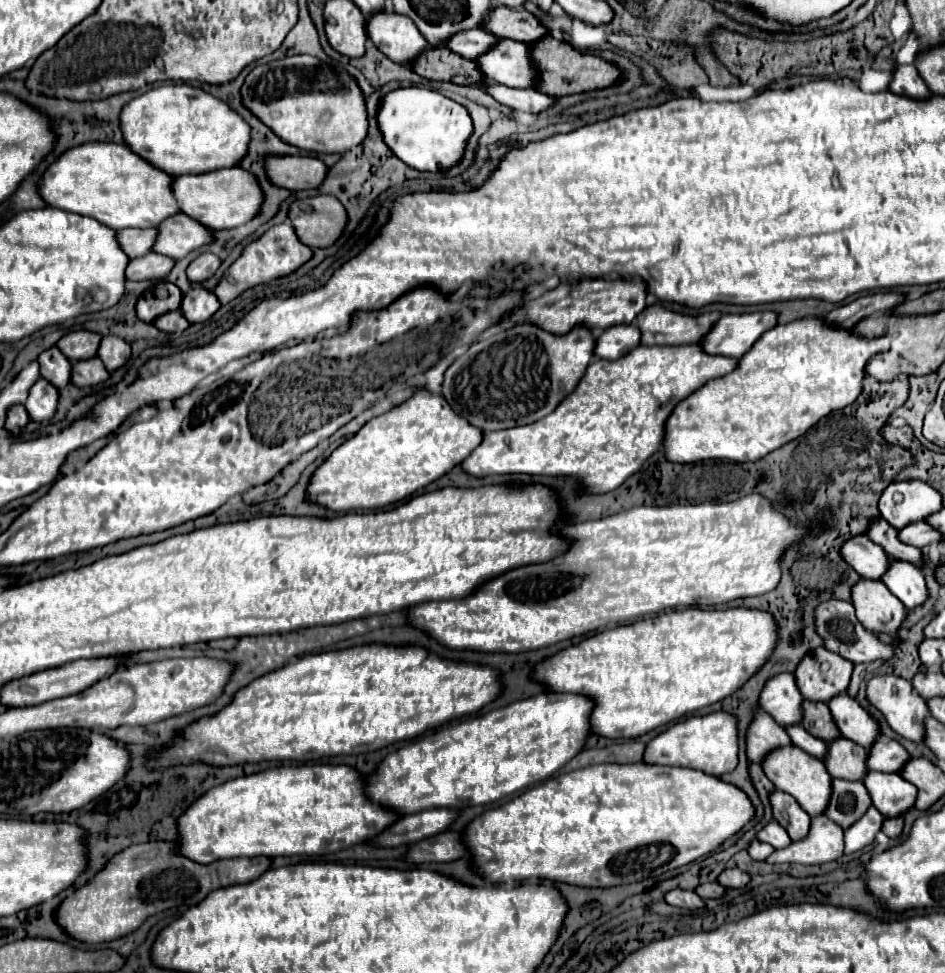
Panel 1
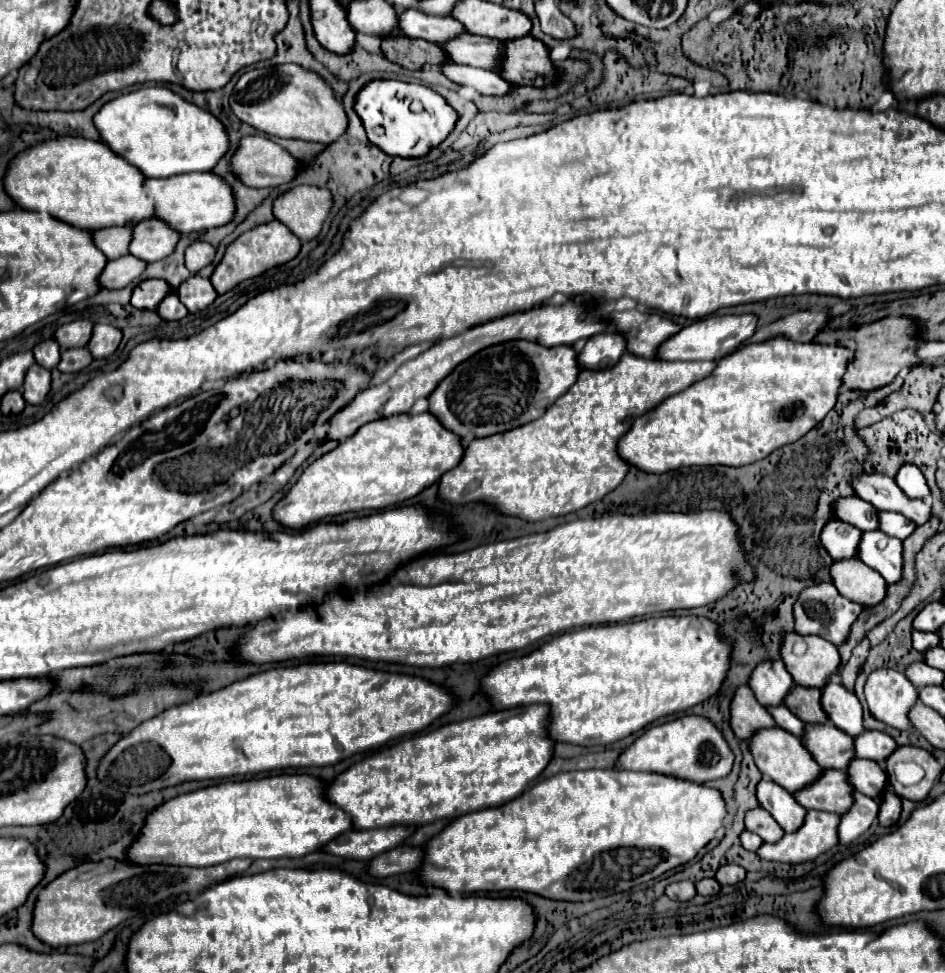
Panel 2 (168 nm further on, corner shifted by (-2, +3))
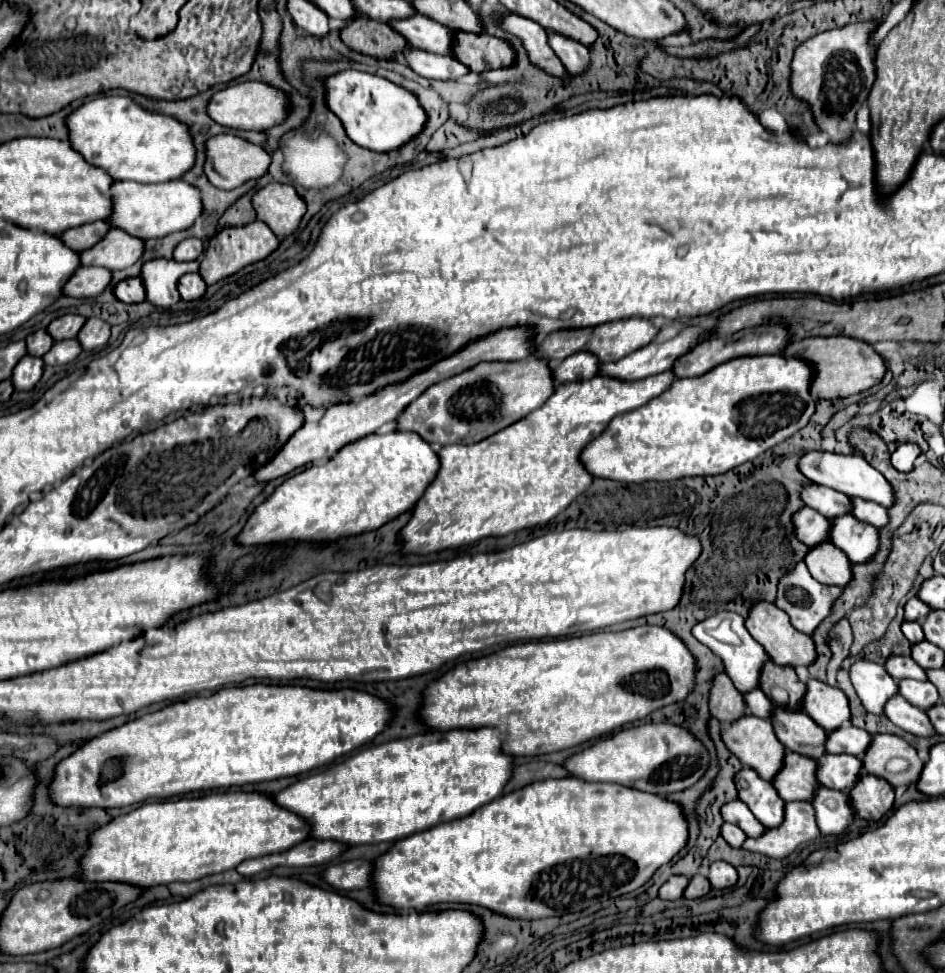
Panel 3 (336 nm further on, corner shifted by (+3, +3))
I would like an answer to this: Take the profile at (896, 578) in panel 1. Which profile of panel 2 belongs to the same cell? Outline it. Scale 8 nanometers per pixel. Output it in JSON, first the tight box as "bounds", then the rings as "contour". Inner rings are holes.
{"bounds":[860,529,902,583],"contour":[[[878,529],[862,533],[860,559],[876,569],[886,583],[896,583],[902,575],[902,541],[896,541],[896,537],[888,537]]]}

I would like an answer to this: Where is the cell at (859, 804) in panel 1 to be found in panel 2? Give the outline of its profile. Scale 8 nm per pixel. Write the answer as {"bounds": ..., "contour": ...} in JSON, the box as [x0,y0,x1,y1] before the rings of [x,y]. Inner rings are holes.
{"bounds":[794,769,854,815],"contour":[[[824,769],[808,789],[800,789],[800,793],[794,793],[794,797],[804,809],[818,809],[842,815],[854,803],[852,791],[854,789],[848,785],[846,771]]]}

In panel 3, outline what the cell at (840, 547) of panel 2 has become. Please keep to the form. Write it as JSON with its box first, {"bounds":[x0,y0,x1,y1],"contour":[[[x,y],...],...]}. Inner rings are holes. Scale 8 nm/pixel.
{"bounds":[795,507,831,547],"contour":[[[809,507],[803,509],[803,513],[795,513],[795,531],[799,533],[799,539],[809,547],[817,547],[821,543],[831,541],[831,521],[827,521],[821,513]]]}

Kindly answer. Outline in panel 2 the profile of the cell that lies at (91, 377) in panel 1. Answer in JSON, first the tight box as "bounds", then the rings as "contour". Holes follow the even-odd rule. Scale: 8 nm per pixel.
{"bounds":[58,347,92,373],"contour":[[[86,347],[84,349],[66,349],[66,351],[62,351],[58,371],[78,373],[80,369],[88,367],[90,363],[92,363],[92,355],[90,355],[90,351]]]}

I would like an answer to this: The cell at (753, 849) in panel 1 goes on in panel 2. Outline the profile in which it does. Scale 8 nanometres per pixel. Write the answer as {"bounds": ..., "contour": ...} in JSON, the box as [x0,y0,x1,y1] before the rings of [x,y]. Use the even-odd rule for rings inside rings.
{"bounds":[740,831,764,851],"contour":[[[742,831],[742,833],[740,833],[740,841],[742,841],[742,847],[748,849],[748,851],[756,851],[756,849],[764,843],[758,835],[754,835],[754,833],[750,833],[750,831]]]}

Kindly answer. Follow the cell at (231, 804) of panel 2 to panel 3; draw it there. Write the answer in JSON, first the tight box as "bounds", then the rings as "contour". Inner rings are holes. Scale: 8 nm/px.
{"bounds":[81,791,311,887],"contour":[[[227,791],[193,799],[147,803],[127,815],[119,815],[115,821],[95,833],[95,837],[91,837],[91,849],[81,861],[81,877],[87,881],[131,881],[131,885],[143,887],[169,885],[173,881],[195,881],[205,875],[233,869],[245,859],[283,853],[293,845],[307,841],[309,835],[311,825],[307,819],[279,807],[271,795],[259,791]]]}

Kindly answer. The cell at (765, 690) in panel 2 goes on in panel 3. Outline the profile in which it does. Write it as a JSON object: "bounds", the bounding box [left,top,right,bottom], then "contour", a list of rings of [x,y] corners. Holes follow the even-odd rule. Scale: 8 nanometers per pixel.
{"bounds":[693,612,769,695],"contour":[[[719,612],[719,615],[709,617],[709,619],[701,621],[699,625],[695,625],[695,627],[693,627],[693,637],[699,639],[703,645],[707,645],[713,653],[717,653],[717,655],[723,659],[723,663],[725,663],[725,673],[731,677],[731,681],[733,681],[733,685],[739,689],[739,693],[745,695],[745,693],[749,693],[749,691],[753,691],[753,689],[759,687],[761,669],[763,669],[763,665],[767,663],[769,655],[767,655],[765,649],[763,649],[763,647],[761,647],[761,645],[751,637],[751,635],[749,635],[749,631],[745,629],[745,621],[743,621],[743,617],[739,617],[739,615],[735,615],[733,612]],[[723,619],[729,619],[729,621],[731,621],[731,629],[733,629],[733,633],[741,639],[739,645],[729,645],[729,643],[717,641],[715,637],[709,635],[709,629],[715,629],[717,625],[721,625]]]}

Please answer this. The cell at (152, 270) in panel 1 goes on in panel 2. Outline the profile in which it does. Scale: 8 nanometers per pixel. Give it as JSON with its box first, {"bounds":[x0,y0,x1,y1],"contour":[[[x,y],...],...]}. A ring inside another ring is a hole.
{"bounds":[98,257,146,289],"contour":[[[118,257],[116,261],[108,261],[104,271],[98,277],[98,283],[102,289],[122,289],[134,279],[138,279],[144,271],[146,263],[138,261],[136,257]]]}

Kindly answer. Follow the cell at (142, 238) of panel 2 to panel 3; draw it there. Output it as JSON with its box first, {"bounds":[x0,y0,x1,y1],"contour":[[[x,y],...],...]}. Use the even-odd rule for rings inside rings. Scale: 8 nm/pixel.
{"bounds":[81,229,145,269],"contour":[[[111,229],[99,245],[81,253],[81,265],[97,265],[115,269],[127,269],[141,259],[145,251],[145,241],[125,233],[123,229]]]}

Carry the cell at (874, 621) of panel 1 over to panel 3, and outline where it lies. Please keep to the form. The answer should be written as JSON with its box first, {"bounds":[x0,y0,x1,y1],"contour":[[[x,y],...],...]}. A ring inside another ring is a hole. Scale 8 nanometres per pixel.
{"bounds":[807,545,853,589],"contour":[[[819,545],[807,555],[807,567],[811,575],[823,585],[837,585],[845,589],[853,579],[853,563],[835,545]]]}

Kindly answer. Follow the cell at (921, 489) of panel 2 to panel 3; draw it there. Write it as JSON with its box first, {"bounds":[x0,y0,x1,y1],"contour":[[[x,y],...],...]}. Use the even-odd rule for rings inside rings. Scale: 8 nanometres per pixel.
{"bounds":[891,443,921,473],"contour":[[[911,443],[899,445],[899,449],[891,455],[891,465],[901,473],[909,473],[913,471],[913,463],[919,455],[921,455],[921,449],[917,445],[911,445]]]}

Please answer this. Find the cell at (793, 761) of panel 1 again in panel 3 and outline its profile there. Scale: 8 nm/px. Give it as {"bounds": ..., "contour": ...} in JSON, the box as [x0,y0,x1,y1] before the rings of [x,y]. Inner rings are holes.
{"bounds":[721,715,785,783],"contour":[[[747,715],[731,723],[721,737],[743,765],[755,769],[765,781],[771,783],[783,769],[785,747],[777,739],[769,721],[759,721],[755,715]]]}

